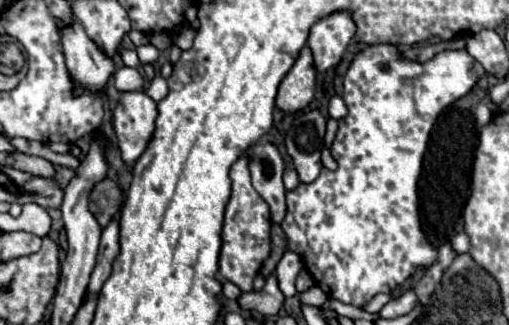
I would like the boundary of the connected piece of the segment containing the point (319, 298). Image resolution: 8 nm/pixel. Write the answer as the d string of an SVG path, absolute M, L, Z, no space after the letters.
M313 285L313 287L309 287L307 291L303 291L303 293L301 293L301 301L303 301L305 305L321 307L321 305L325 303L325 299L327 299L327 295L325 295L317 285Z

